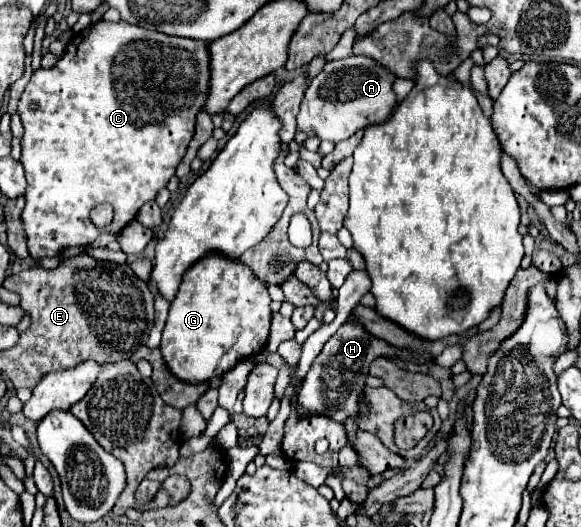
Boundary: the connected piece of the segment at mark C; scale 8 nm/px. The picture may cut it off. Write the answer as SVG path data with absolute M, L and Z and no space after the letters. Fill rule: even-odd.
M98 21L88 25L86 29L82 29L80 33L76 33L68 47L64 57L52 67L52 69L38 69L30 83L26 85L26 91L22 93L20 105L18 105L18 115L22 119L24 125L24 137L22 137L22 157L20 163L24 165L26 171L26 181L28 181L28 189L26 189L26 207L22 211L22 221L24 221L24 233L28 237L28 251L32 259L40 259L40 257L54 257L58 255L58 251L62 247L68 245L86 245L92 243L100 233L118 233L120 229L124 229L140 211L140 207L148 201L152 201L160 189L164 189L170 181L170 177L176 173L178 163L182 161L186 147L194 135L194 125L196 125L196 115L202 111L208 93L210 93L210 51L208 51L208 41L198 41L198 39L186 39L186 37L172 37L166 33L158 33L158 31L150 31L150 29L142 29L136 25L130 25L126 21ZM30 105L36 105L36 109L32 109ZM98 203L110 203L114 205L114 221L104 227L98 229L92 221L90 221L90 209Z

